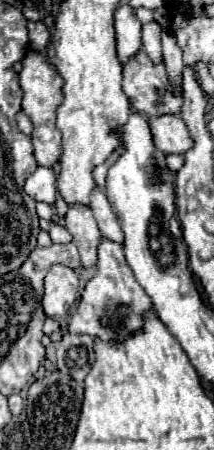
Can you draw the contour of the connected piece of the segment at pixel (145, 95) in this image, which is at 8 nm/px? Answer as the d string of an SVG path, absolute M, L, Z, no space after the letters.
M139 50L123 64L123 92L131 106L137 112L145 112L149 118L181 112L181 96L173 96L165 66L155 66L145 50Z

